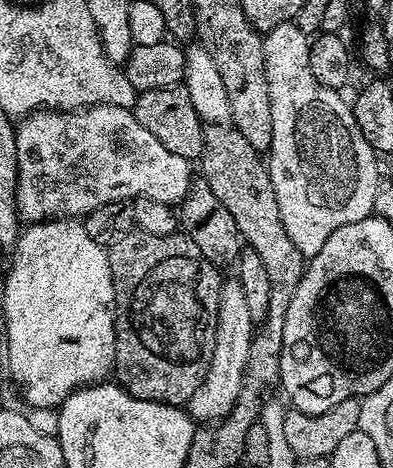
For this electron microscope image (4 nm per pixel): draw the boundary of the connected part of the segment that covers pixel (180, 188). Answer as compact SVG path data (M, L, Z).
M92 104L90 108L78 108L72 112L30 112L16 125L16 130L19 158L17 212L25 222L84 218L99 210L99 206L120 200L132 202L137 196L156 198L159 202L177 206L185 199L195 179L195 168L190 160L171 154L151 130L138 122L130 109L114 104Z

